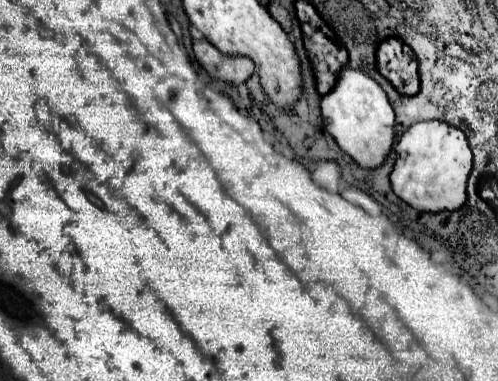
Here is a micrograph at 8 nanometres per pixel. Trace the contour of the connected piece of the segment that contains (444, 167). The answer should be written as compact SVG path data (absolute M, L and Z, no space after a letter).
M420 121L402 133L390 175L392 191L418 211L454 211L466 201L466 181L472 169L472 151L466 135L444 121Z

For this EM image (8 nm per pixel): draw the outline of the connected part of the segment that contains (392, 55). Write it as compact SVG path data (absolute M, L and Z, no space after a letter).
M388 37L376 51L378 71L396 87L402 95L416 95L420 89L418 61L414 51L398 37Z

